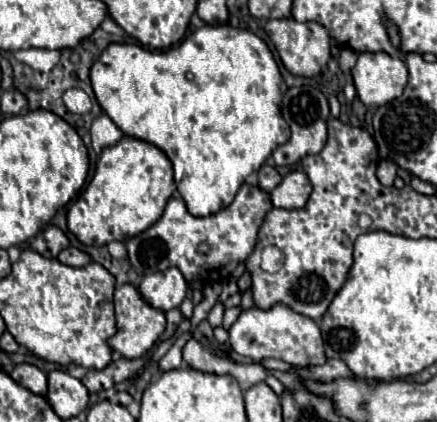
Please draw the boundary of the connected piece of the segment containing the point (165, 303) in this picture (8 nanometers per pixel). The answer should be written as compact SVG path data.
M168 268L164 272L154 272L142 278L138 292L156 310L168 312L178 308L186 298L186 280L178 268Z

